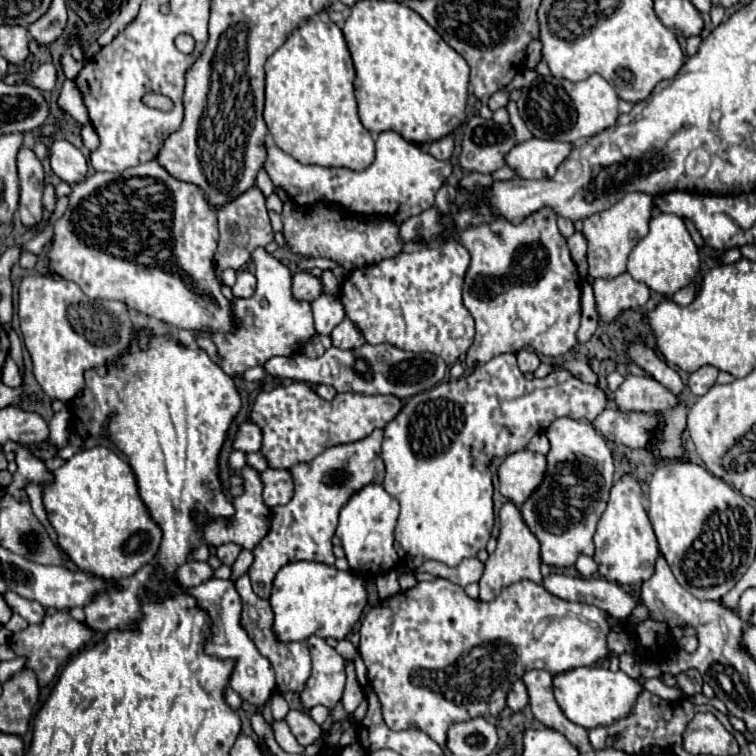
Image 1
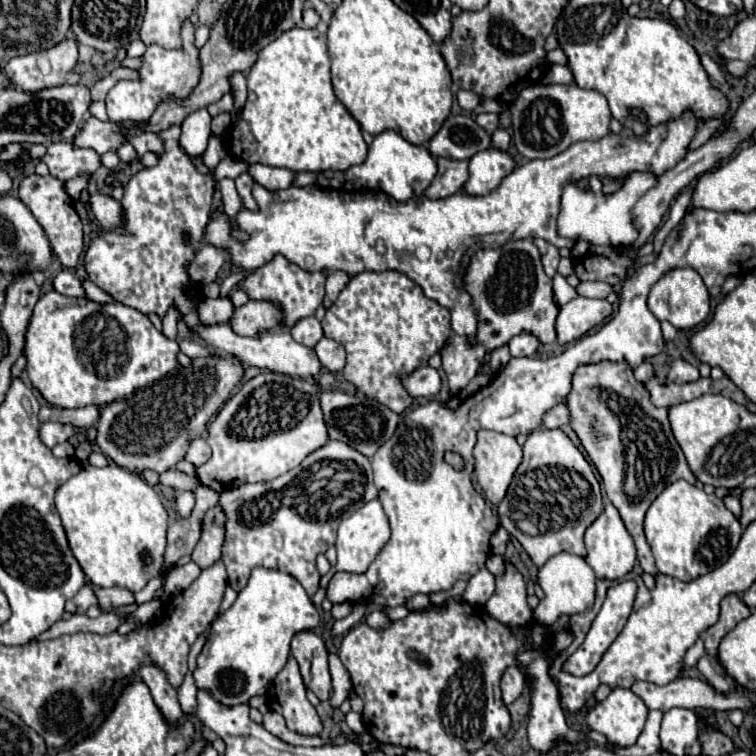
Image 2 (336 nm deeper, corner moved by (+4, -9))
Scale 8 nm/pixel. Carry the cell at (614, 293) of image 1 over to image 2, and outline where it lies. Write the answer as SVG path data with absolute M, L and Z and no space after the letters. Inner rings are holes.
M576 296L560 308L556 320L556 334L560 344L570 344L582 338L590 328L602 324L612 314L612 304L608 300L592 300Z

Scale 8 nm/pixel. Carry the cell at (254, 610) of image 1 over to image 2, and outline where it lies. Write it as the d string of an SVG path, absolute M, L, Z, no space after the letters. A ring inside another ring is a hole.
M288 658L288 664L274 678L274 694L268 696L270 708L286 718L290 730L308 736L322 732L322 722L306 698L306 686L294 658Z

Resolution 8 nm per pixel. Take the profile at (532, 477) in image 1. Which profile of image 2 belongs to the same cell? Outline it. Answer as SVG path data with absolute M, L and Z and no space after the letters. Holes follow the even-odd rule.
M480 432L474 448L476 478L484 496L492 504L500 504L510 480L522 462L522 446L516 438L498 432Z

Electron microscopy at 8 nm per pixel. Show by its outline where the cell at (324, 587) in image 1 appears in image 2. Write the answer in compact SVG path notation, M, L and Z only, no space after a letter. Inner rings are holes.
M256 568L232 608L212 622L208 642L198 656L194 680L198 688L212 688L214 698L226 706L246 704L254 696L264 696L274 676L286 666L294 634L314 630L318 624L320 614L294 576Z

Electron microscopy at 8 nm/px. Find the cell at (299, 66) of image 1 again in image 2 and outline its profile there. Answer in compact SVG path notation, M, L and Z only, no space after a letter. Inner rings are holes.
M292 28L292 30L286 30L282 36L278 36L274 42L270 42L260 54L258 54L258 60L256 64L250 68L248 72L248 102L242 110L242 116L240 116L240 122L228 130L225 135L224 144L230 147L230 153L234 154L236 158L248 162L248 164L266 164L266 166L278 166L278 168L288 168L292 172L320 172L320 170L346 170L350 166L358 166L366 160L366 154L368 154L368 146L362 138L362 130L358 126L358 122L350 116L350 112L342 106L342 102L334 96L334 90L332 90L332 82L330 82L330 56L328 56L328 48L326 48L326 38L316 30L306 30L306 28Z

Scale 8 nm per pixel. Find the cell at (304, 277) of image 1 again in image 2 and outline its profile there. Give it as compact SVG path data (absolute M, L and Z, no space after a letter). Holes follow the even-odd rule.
M250 300L234 312L230 324L240 336L256 336L266 330L278 330L284 328L282 308L270 300Z

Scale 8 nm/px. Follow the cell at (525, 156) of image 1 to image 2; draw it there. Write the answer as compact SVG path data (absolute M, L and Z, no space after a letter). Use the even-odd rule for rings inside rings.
M496 148L482 150L470 158L470 178L464 186L464 192L472 196L490 194L514 168L516 160L508 152Z

